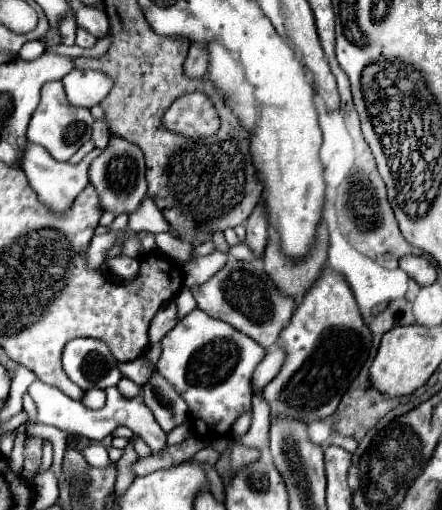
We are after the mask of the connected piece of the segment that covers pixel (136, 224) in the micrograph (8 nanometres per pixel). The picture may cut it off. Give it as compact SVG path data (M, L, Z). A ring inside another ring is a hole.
M150 197L140 205L140 209L136 213L130 215L128 227L132 231L136 231L136 233L140 233L140 231L150 231L150 233L170 231L164 215L158 211L158 207L154 205L154 201L150 201Z

